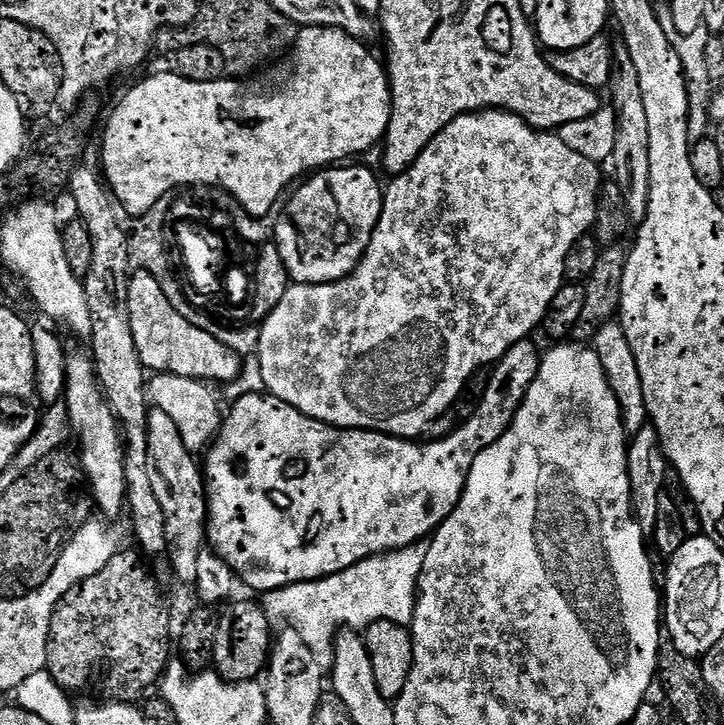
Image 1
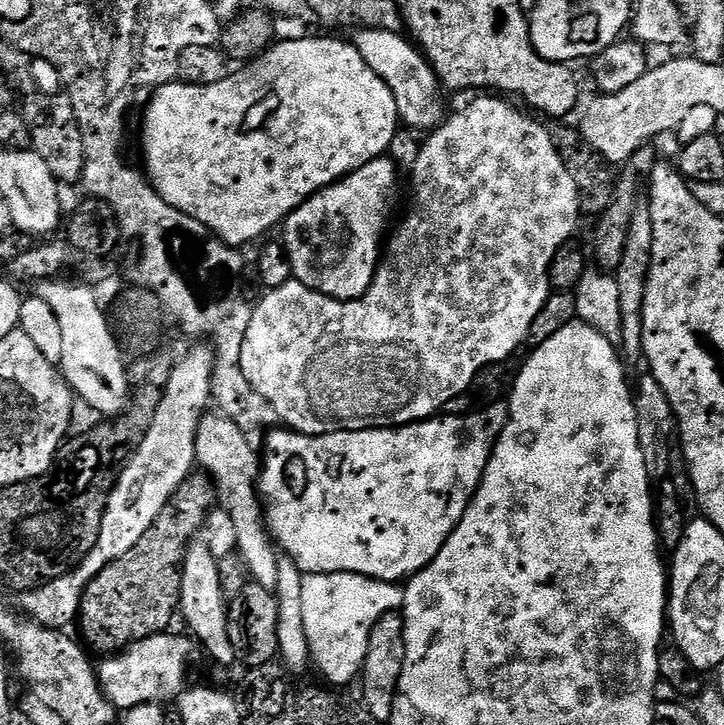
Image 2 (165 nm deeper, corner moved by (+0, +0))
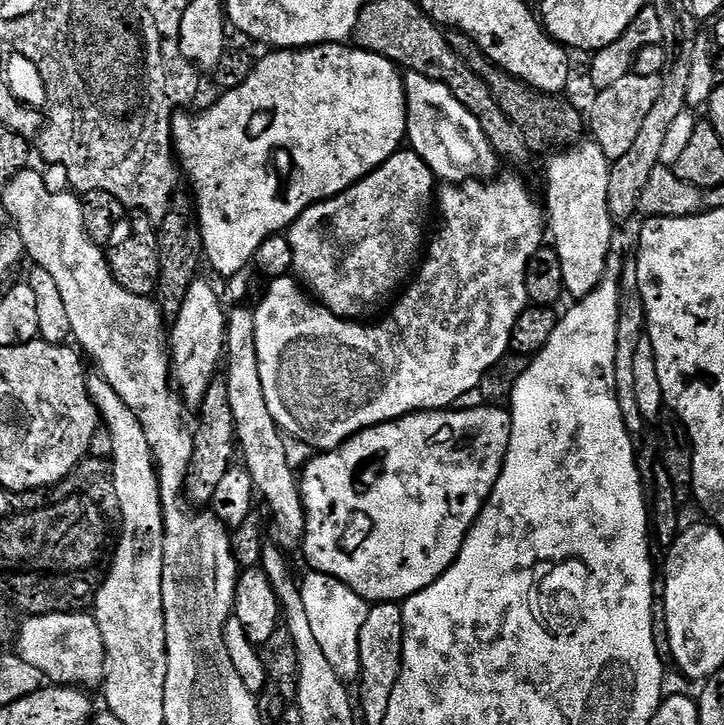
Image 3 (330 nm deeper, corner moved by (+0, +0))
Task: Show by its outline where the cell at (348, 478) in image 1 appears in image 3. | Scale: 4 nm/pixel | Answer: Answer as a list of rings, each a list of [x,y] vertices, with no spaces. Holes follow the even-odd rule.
[[[483,406],[484,408],[464,408],[461,412],[457,410],[429,410],[427,412],[414,412],[411,416],[402,416],[398,420],[387,420],[384,424],[376,424],[373,428],[368,428],[365,432],[358,433],[357,436],[351,436],[345,444],[341,444],[339,448],[335,450],[324,450],[316,456],[308,465],[304,468],[304,478],[302,474],[302,497],[304,507],[305,530],[302,543],[302,555],[308,559],[308,568],[313,572],[321,572],[327,576],[334,577],[339,583],[349,584],[357,594],[363,598],[363,600],[369,602],[403,602],[408,597],[418,594],[422,590],[426,590],[426,586],[430,586],[436,581],[439,576],[450,567],[453,561],[456,560],[456,556],[460,553],[460,548],[464,544],[464,540],[468,537],[468,531],[472,529],[472,524],[480,516],[480,511],[483,510],[484,504],[488,501],[488,496],[494,490],[494,486],[498,482],[498,478],[502,474],[502,466],[504,465],[504,459],[508,453],[508,447],[510,446],[510,430],[512,429],[512,414],[507,407],[504,406]]]

